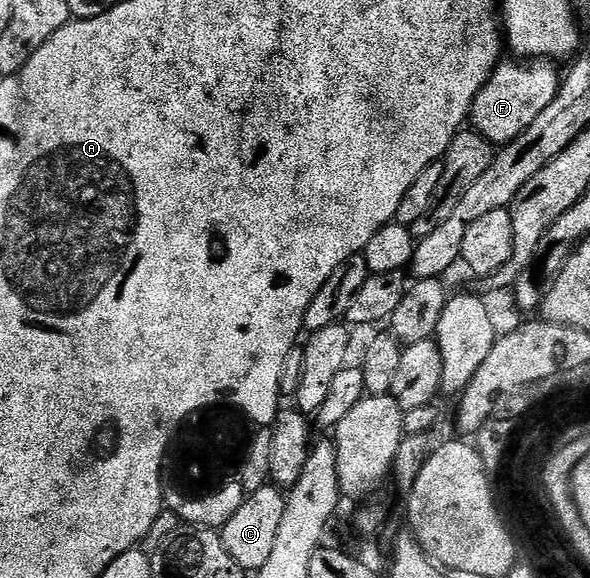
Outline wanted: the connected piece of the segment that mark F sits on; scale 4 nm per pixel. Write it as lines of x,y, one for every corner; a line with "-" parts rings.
503,59
492,71
488,83
476,95
470,108
469,124
474,132
484,135
495,147
512,143
556,99
560,84
559,66
549,59

